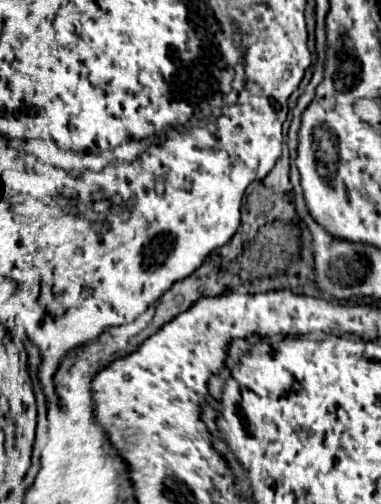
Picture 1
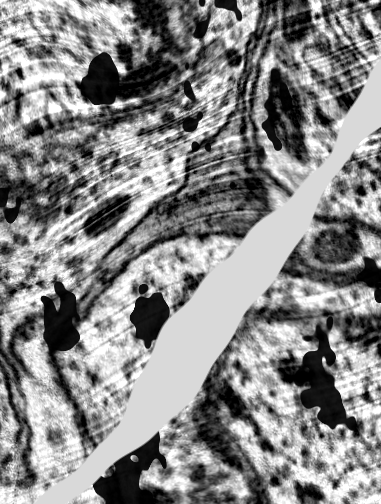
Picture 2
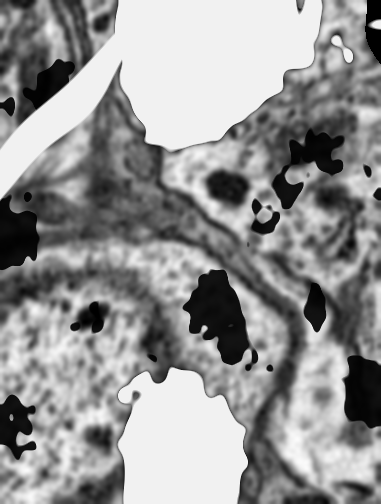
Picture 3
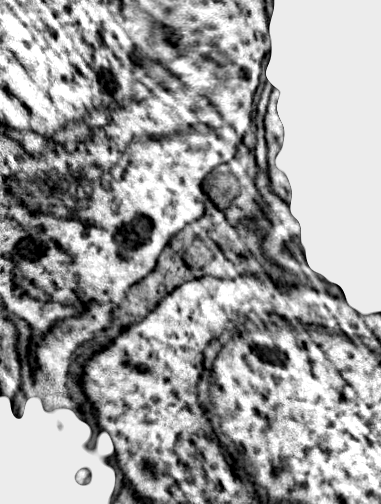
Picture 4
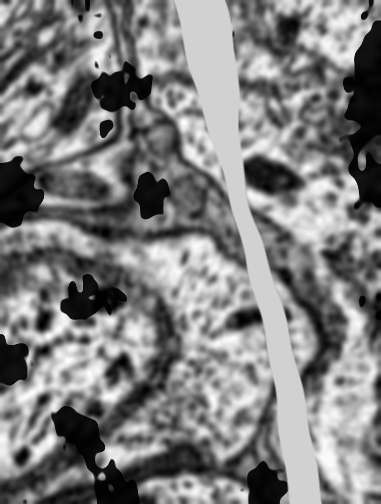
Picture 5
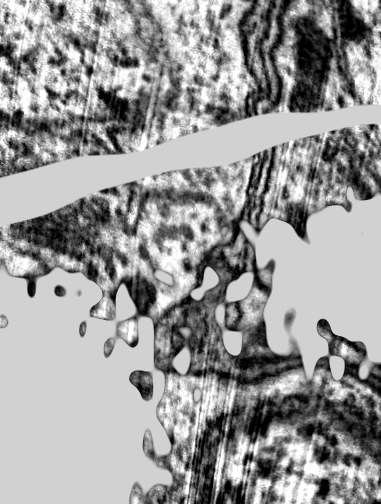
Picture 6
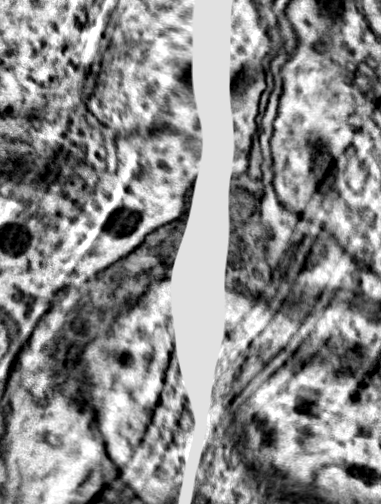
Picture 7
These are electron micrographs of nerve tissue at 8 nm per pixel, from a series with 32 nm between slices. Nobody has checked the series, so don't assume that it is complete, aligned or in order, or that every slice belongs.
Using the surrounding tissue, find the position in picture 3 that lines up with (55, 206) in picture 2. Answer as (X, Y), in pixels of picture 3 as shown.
(285, 155)

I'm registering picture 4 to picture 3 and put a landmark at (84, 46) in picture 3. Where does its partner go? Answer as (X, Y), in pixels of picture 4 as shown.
(259, 97)

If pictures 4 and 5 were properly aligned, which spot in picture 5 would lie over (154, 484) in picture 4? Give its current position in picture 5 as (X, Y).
(225, 450)

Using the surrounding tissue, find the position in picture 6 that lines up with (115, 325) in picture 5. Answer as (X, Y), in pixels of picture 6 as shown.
(242, 449)

